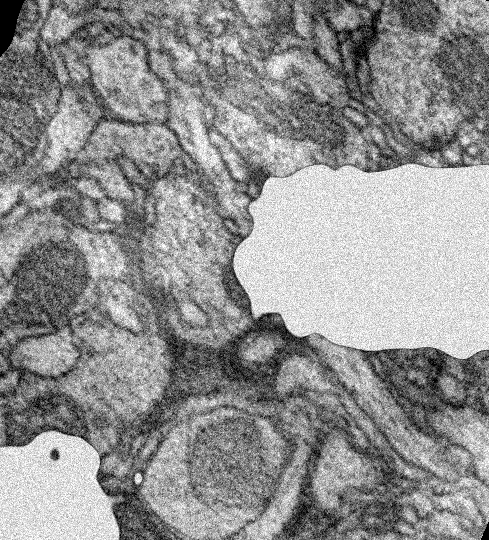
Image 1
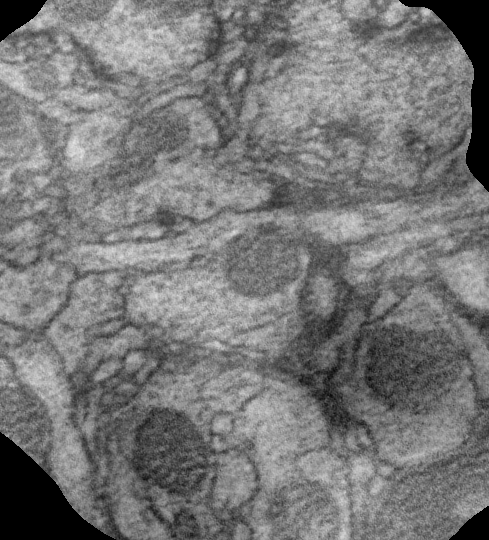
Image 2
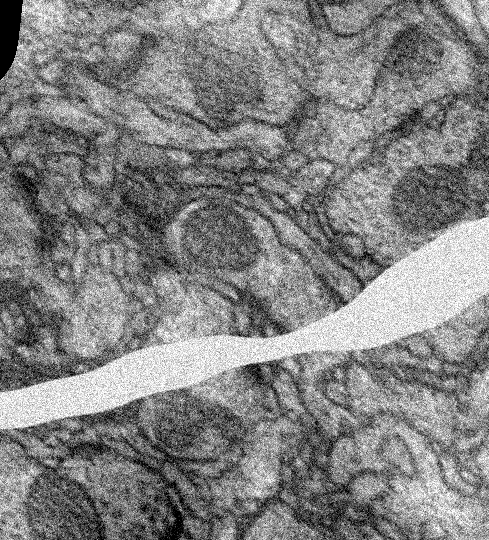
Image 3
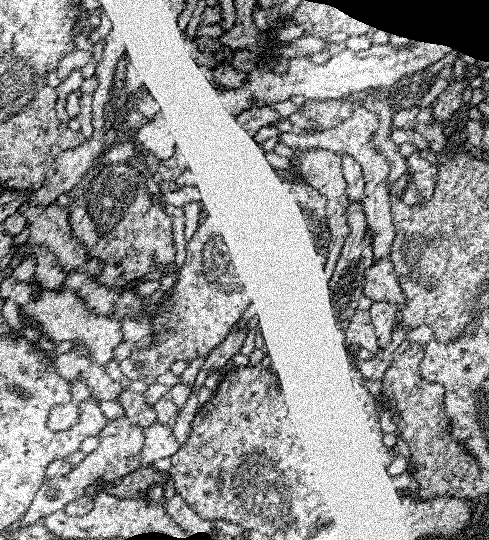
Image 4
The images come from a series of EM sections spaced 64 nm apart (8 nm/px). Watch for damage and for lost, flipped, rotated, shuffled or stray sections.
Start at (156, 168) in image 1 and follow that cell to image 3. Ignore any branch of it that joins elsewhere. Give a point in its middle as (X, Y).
(430, 412)

